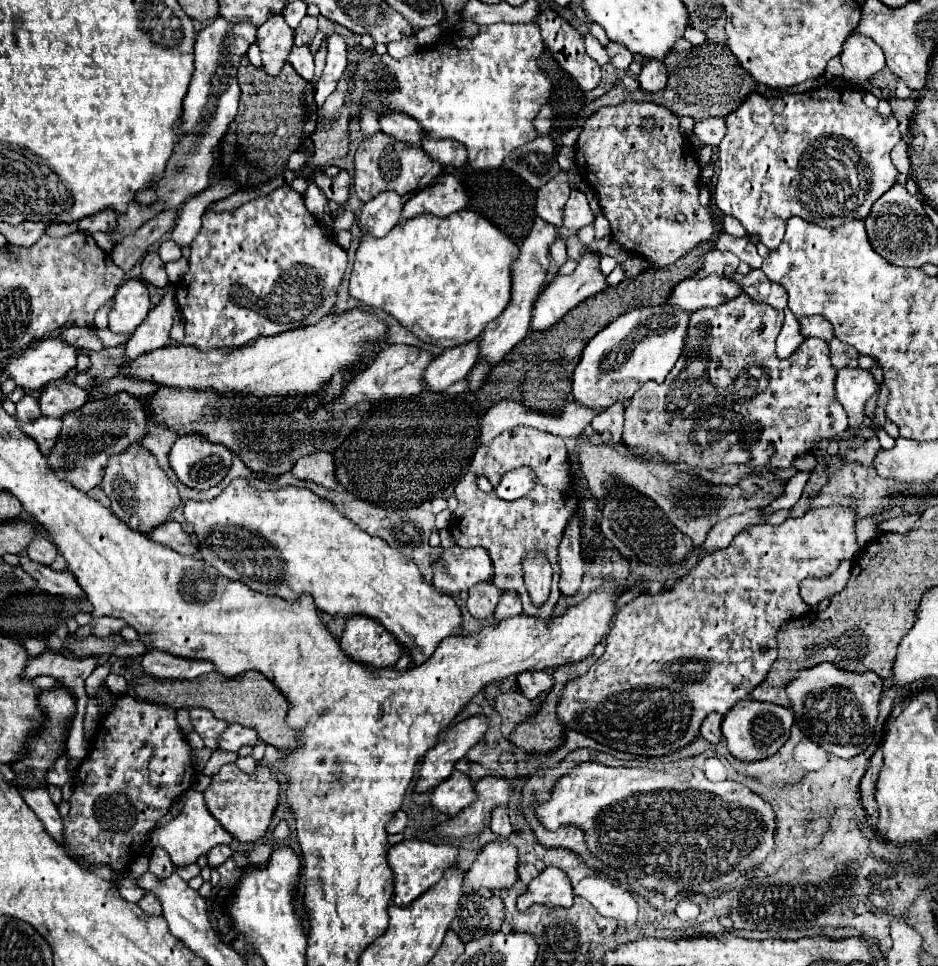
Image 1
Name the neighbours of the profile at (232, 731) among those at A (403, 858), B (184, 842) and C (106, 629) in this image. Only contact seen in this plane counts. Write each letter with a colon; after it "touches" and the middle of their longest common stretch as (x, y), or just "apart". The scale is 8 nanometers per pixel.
A: apart
B: apart
C: apart

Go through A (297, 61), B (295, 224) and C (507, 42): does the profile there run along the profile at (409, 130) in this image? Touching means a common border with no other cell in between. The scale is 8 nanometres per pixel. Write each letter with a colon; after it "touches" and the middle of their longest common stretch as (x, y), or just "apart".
A: apart
B: apart
C: touches (406, 114)

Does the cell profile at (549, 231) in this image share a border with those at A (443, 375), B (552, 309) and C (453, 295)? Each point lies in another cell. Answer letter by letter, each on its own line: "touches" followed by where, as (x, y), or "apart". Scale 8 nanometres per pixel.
A: touches (477, 359)
B: touches (534, 302)
C: touches (510, 294)

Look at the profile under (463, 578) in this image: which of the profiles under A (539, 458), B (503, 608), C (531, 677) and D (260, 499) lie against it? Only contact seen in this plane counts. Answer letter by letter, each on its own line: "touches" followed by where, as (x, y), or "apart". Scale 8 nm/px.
A: touches (485, 550)
B: apart
C: apart
D: touches (440, 588)

